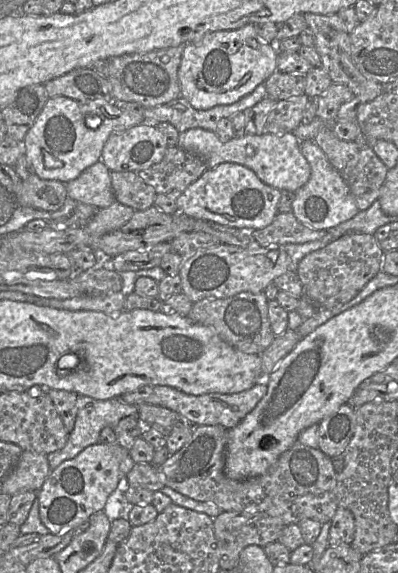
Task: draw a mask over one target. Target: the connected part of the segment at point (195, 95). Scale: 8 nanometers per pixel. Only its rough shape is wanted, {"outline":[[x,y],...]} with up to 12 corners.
{"outline":[[253,24],[188,43],[180,95],[230,105],[277,71]]}

